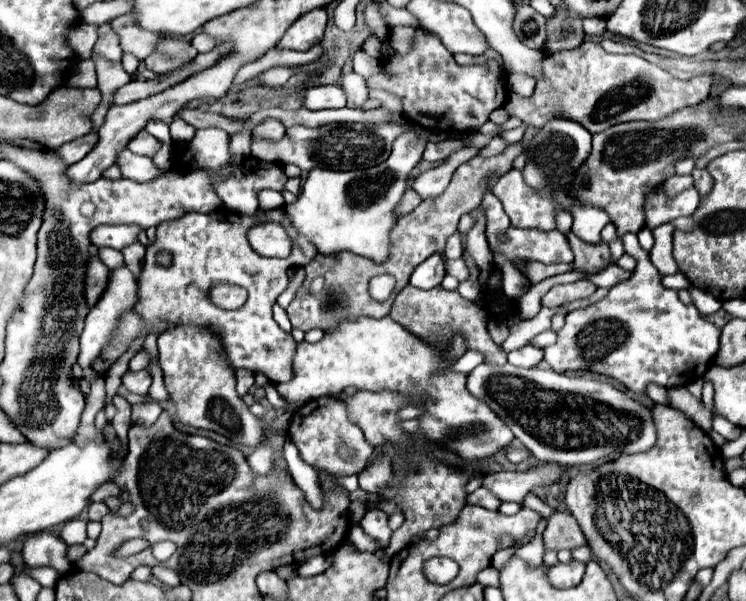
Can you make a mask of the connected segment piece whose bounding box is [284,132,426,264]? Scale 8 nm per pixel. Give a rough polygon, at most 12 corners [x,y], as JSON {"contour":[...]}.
{"contour":[[426,140],[386,162],[310,170],[284,210],[320,254],[390,258],[396,208]]}

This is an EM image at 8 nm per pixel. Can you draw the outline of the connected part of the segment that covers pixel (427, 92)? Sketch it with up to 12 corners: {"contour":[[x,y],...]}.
{"contour":[[440,38],[382,62],[368,90],[440,132],[478,132],[506,76],[460,66]]}

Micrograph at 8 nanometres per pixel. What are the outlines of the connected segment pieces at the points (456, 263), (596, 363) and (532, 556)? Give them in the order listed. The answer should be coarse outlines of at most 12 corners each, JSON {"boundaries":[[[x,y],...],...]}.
{"boundaries":[[[446,260],[446,272],[458,282],[466,280],[462,260]],[[636,234],[634,276],[566,314],[554,372],[634,394],[704,378],[720,328],[662,286]],[[546,522],[537,526],[534,538],[517,548],[516,556],[532,567],[543,563],[545,548],[542,534]]]}

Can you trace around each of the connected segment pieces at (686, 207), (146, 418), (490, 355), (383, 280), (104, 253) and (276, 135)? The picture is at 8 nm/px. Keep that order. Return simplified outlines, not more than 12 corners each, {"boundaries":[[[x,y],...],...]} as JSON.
{"boundaries":[[[664,184],[648,188],[644,218],[656,228],[696,210],[696,186],[668,196]],[[156,402],[132,406],[132,424],[152,424],[162,412]],[[406,286],[390,316],[432,344],[464,334],[488,364],[506,364],[482,306],[442,286]],[[376,276],[368,286],[370,298],[384,302],[390,298],[396,280]],[[100,248],[98,258],[112,270],[124,264],[122,252]],[[266,118],[254,134],[270,140],[284,136],[284,124]]]}

